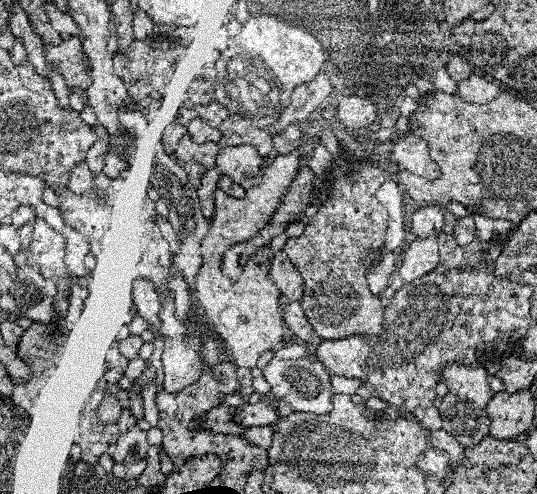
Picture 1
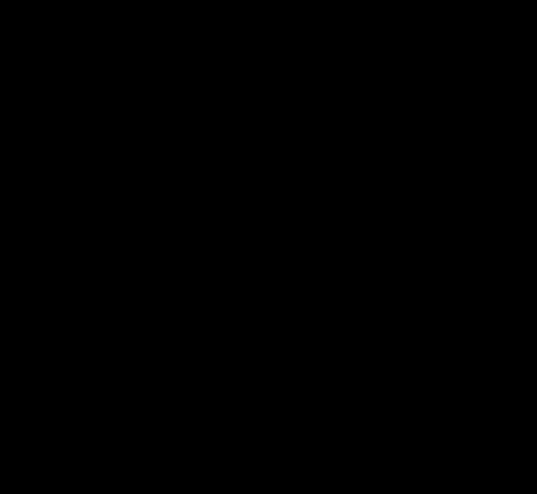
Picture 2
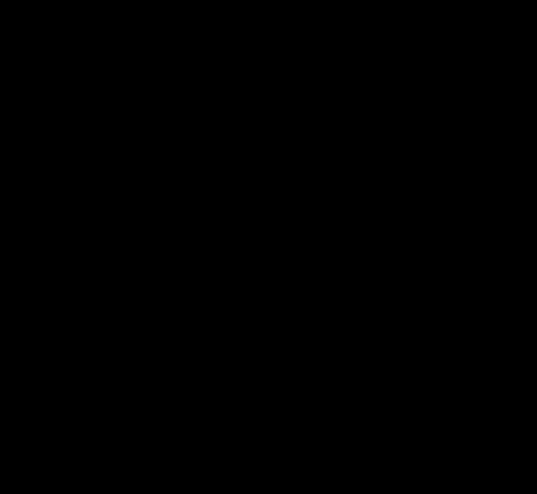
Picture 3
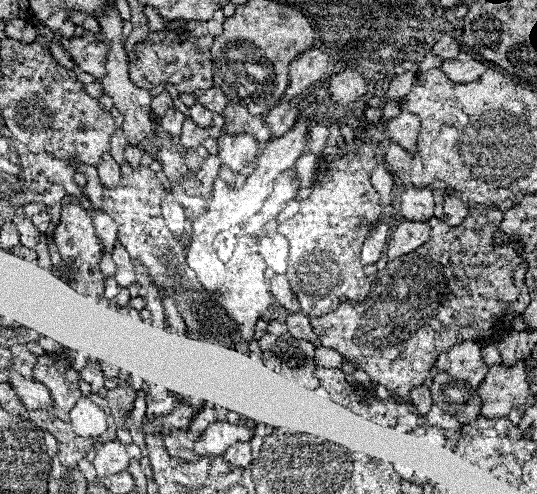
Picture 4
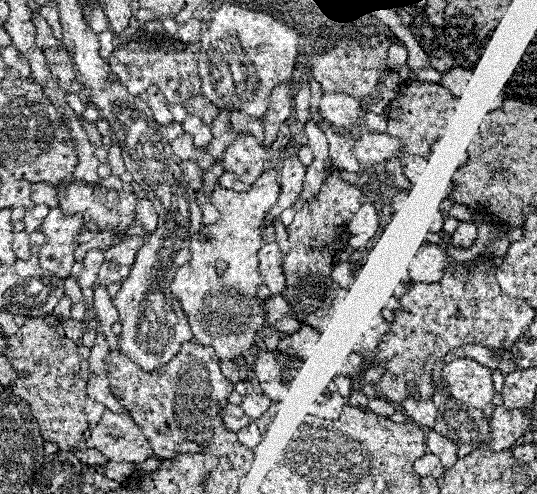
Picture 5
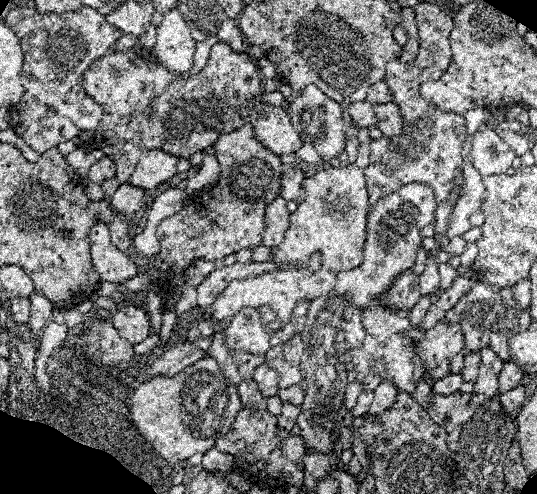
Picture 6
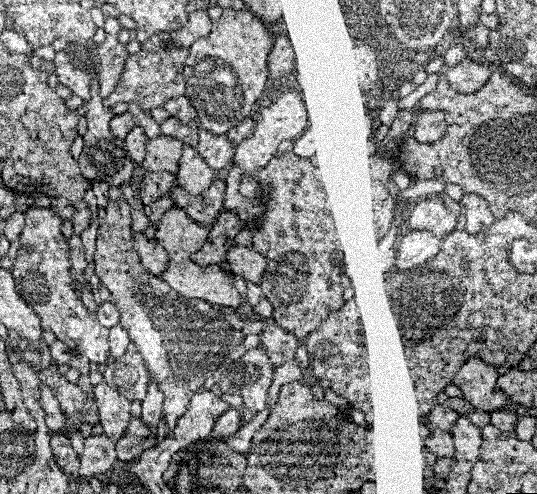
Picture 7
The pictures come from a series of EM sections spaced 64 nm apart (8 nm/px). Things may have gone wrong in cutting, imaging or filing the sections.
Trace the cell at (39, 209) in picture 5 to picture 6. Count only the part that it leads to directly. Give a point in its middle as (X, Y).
(449, 384)

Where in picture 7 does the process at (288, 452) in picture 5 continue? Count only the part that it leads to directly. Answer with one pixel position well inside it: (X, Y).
(307, 457)

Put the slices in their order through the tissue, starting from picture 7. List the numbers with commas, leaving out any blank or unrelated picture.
7, 4, 1, 6, 5

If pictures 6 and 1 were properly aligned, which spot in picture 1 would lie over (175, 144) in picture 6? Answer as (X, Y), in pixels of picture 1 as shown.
(418, 293)

